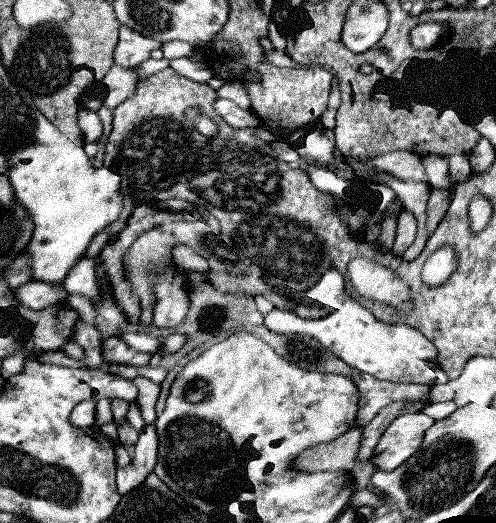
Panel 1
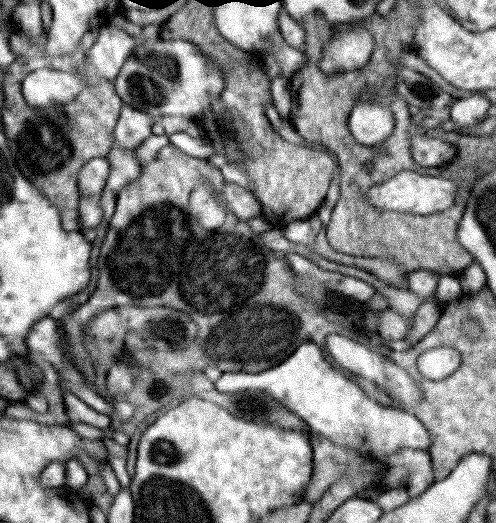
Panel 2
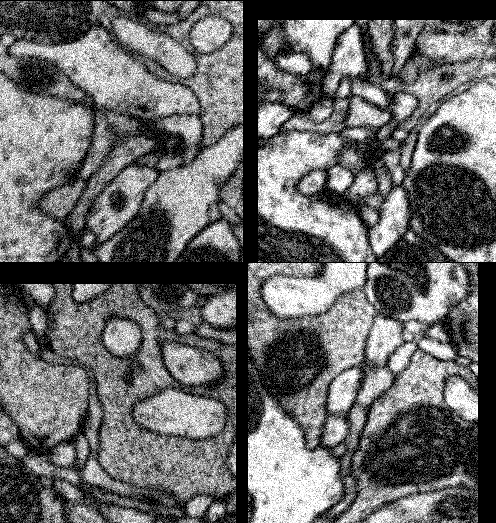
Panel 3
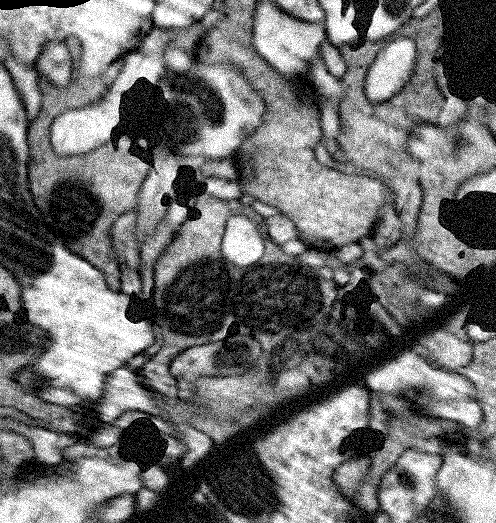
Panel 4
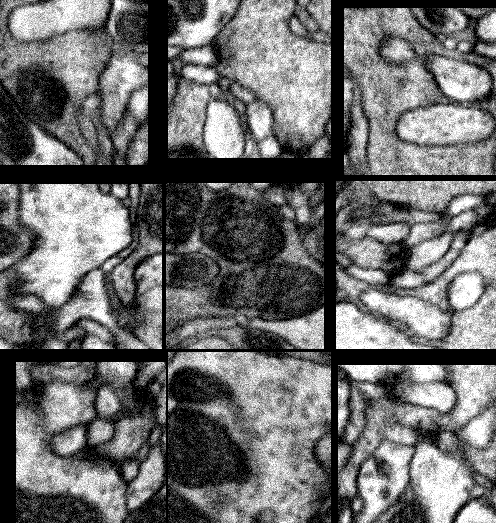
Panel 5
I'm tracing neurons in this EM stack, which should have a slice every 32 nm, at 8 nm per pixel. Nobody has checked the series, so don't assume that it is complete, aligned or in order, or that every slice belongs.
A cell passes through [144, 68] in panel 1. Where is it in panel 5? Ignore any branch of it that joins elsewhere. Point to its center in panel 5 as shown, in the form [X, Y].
[140, 102]

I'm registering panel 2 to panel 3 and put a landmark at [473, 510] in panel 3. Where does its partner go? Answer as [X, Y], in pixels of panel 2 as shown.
[179, 332]

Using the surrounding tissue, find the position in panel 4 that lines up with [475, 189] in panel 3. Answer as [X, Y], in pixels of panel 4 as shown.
[254, 462]

